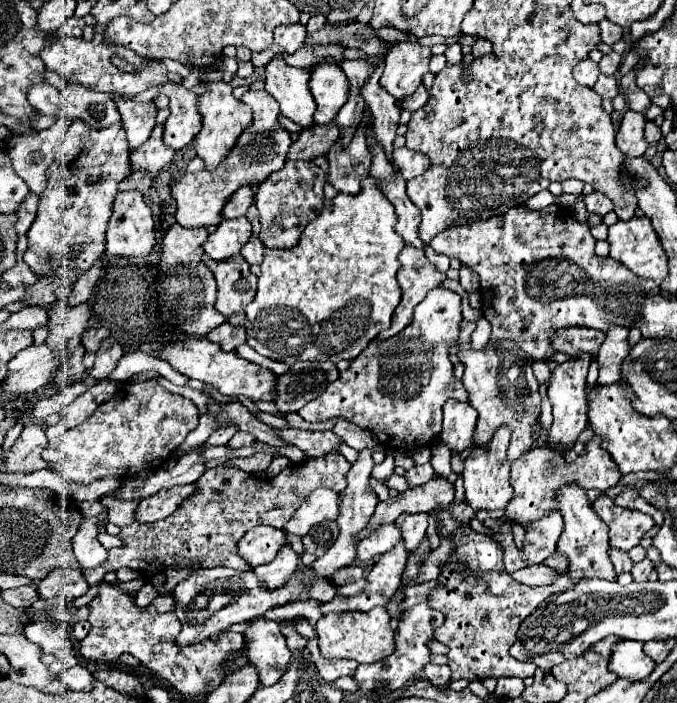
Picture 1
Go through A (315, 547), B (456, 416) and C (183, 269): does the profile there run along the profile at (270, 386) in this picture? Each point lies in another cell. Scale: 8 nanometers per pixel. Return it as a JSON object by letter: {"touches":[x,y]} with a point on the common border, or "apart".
{"A":"apart","B":"apart","C":{"touches":[195,335]}}

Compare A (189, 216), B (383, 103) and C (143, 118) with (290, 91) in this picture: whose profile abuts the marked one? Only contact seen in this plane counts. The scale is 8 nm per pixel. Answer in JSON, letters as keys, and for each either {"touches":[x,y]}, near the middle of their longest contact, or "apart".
{"A":{"touches":[274,98]},"B":"apart","C":"apart"}

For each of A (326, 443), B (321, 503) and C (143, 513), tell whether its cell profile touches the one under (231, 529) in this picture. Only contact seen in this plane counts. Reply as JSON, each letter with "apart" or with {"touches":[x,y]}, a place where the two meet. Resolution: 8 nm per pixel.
{"A":{"touches":[322,456]},"B":{"touches":[306,499]},"C":{"touches":[161,518]}}

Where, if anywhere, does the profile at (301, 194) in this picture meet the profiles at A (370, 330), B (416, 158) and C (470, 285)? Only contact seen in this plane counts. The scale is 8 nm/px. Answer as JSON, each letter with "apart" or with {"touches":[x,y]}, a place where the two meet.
{"A":{"touches":[301,231]},"B":"apart","C":"apart"}

